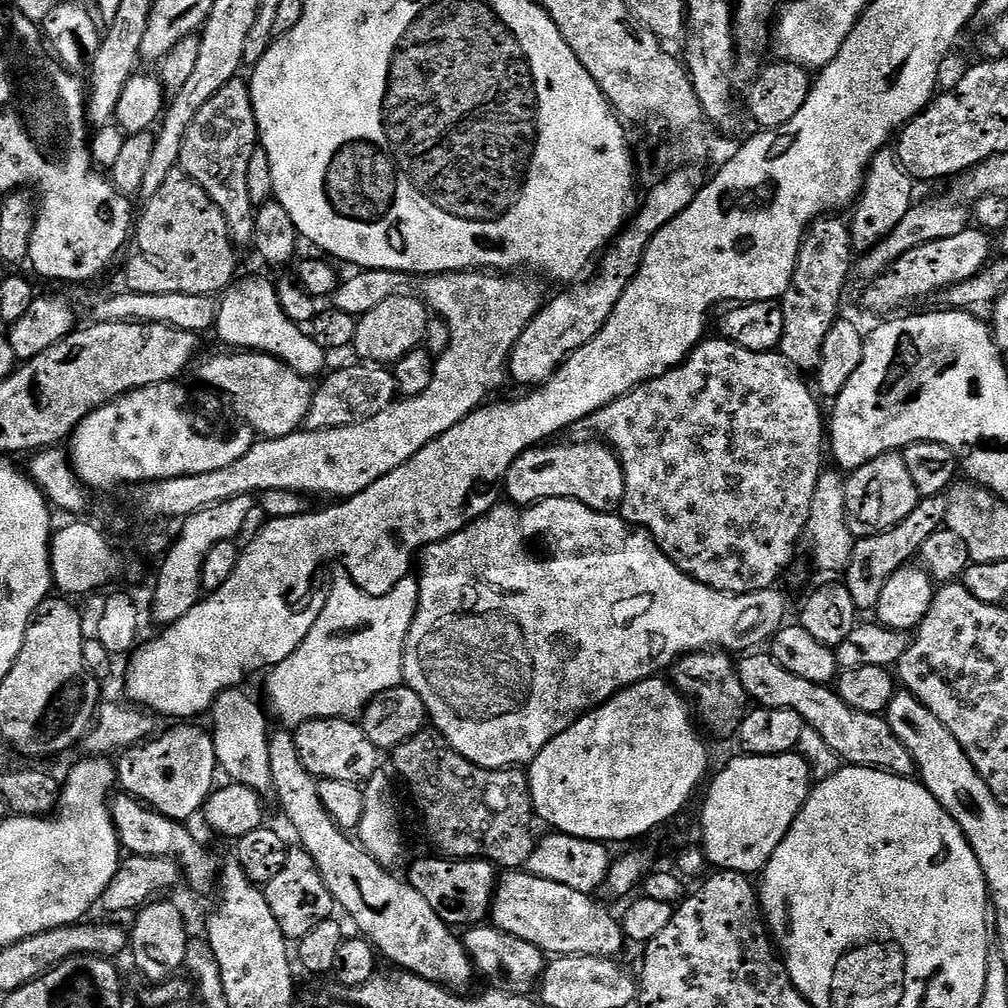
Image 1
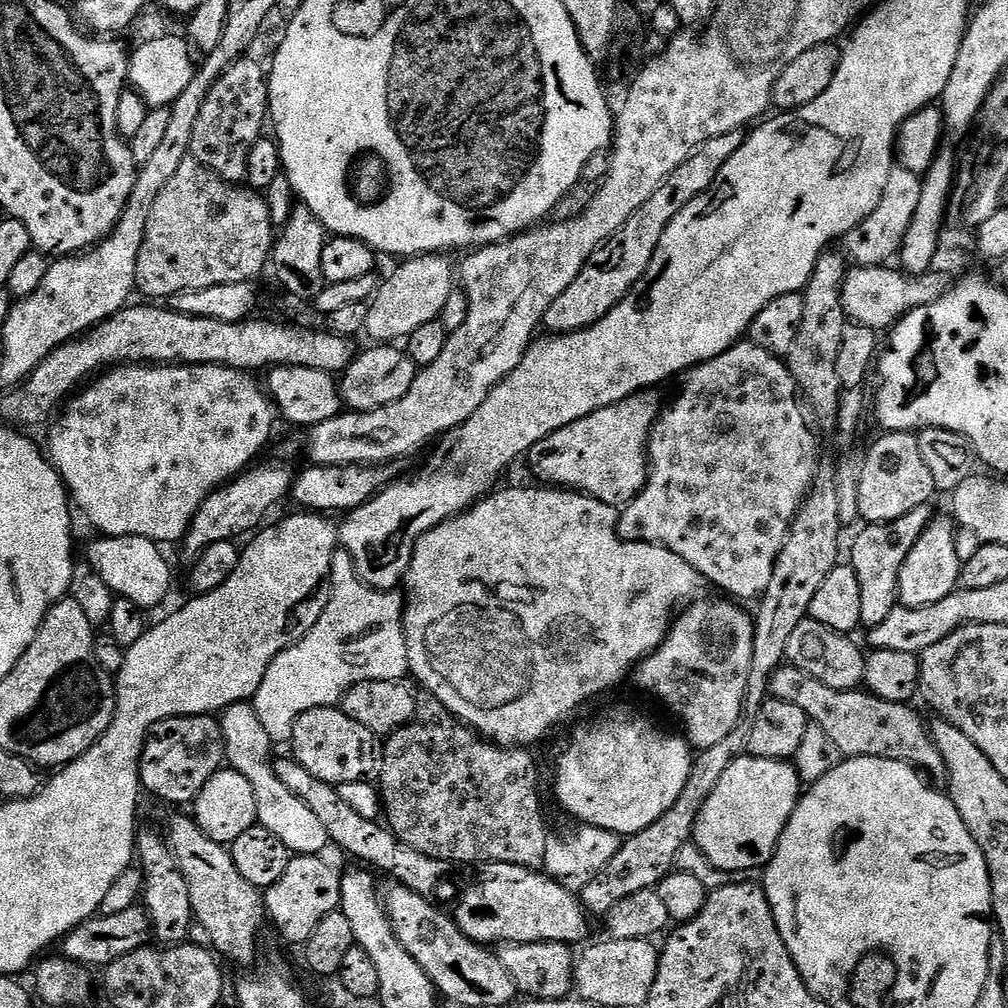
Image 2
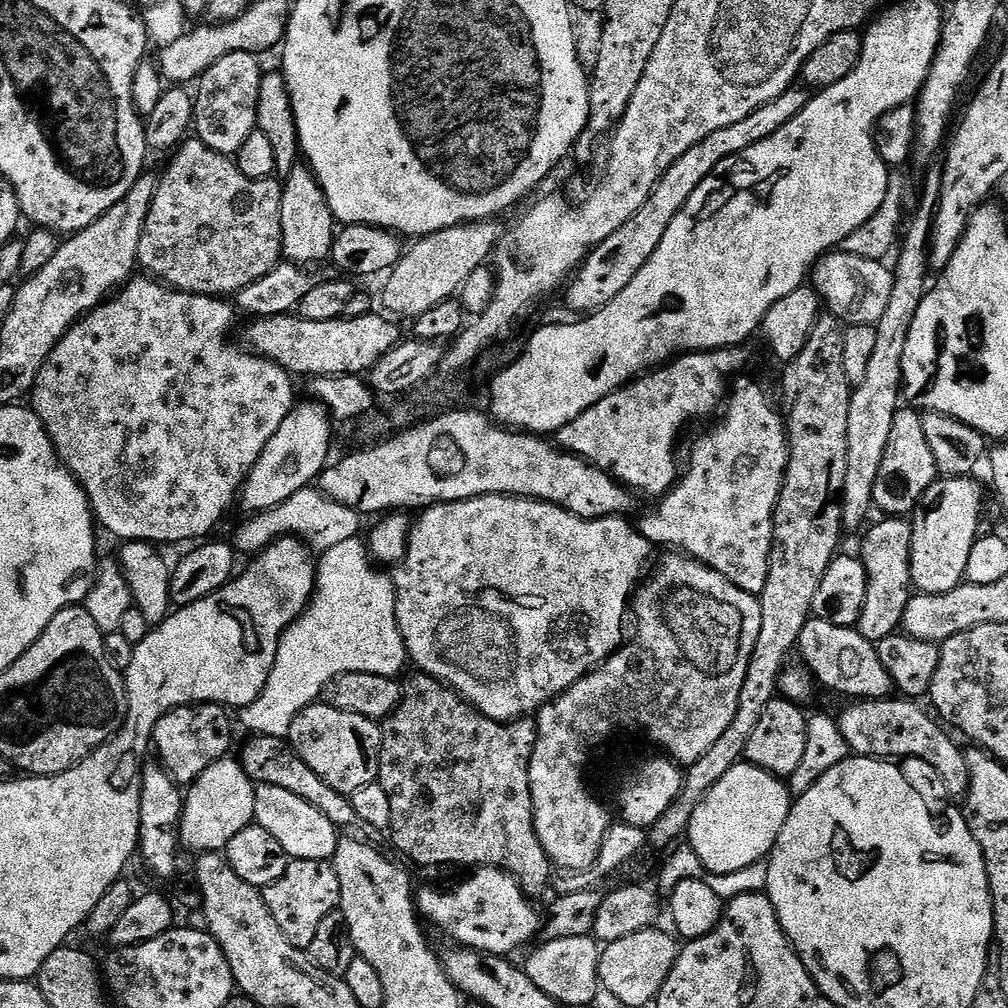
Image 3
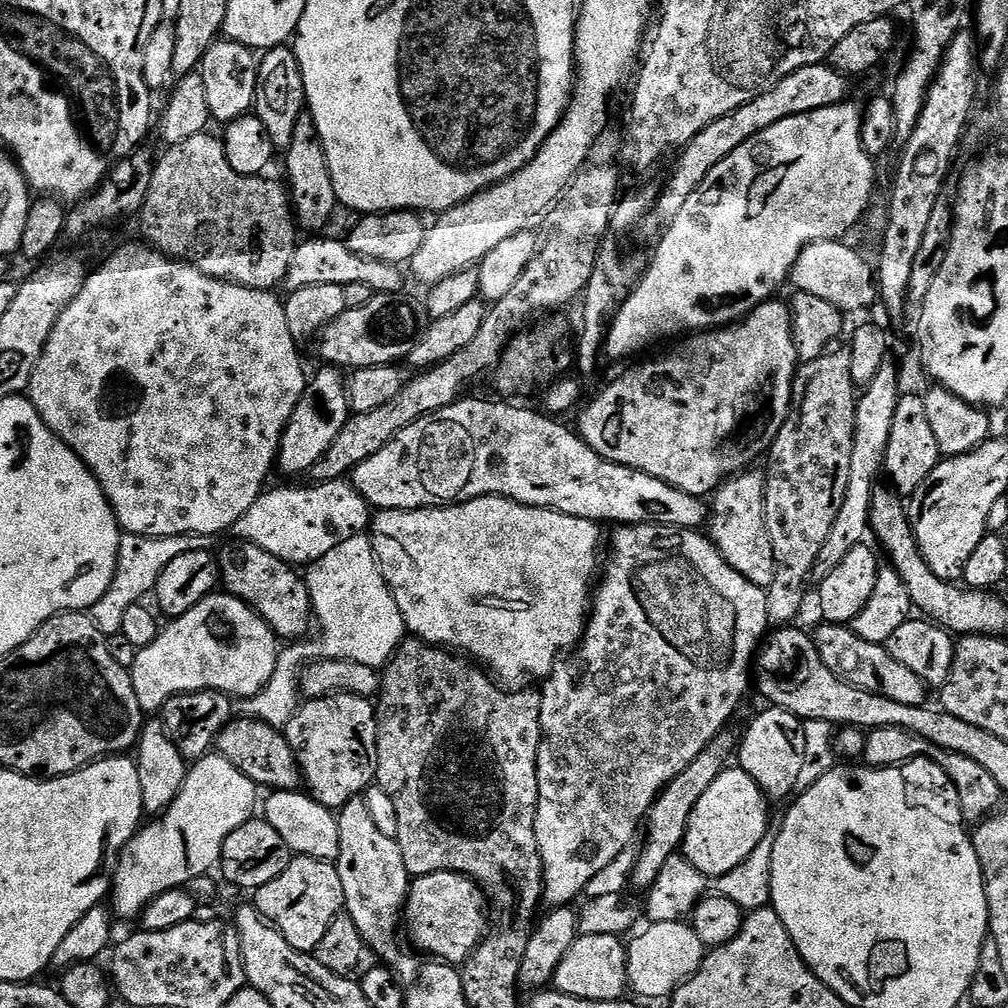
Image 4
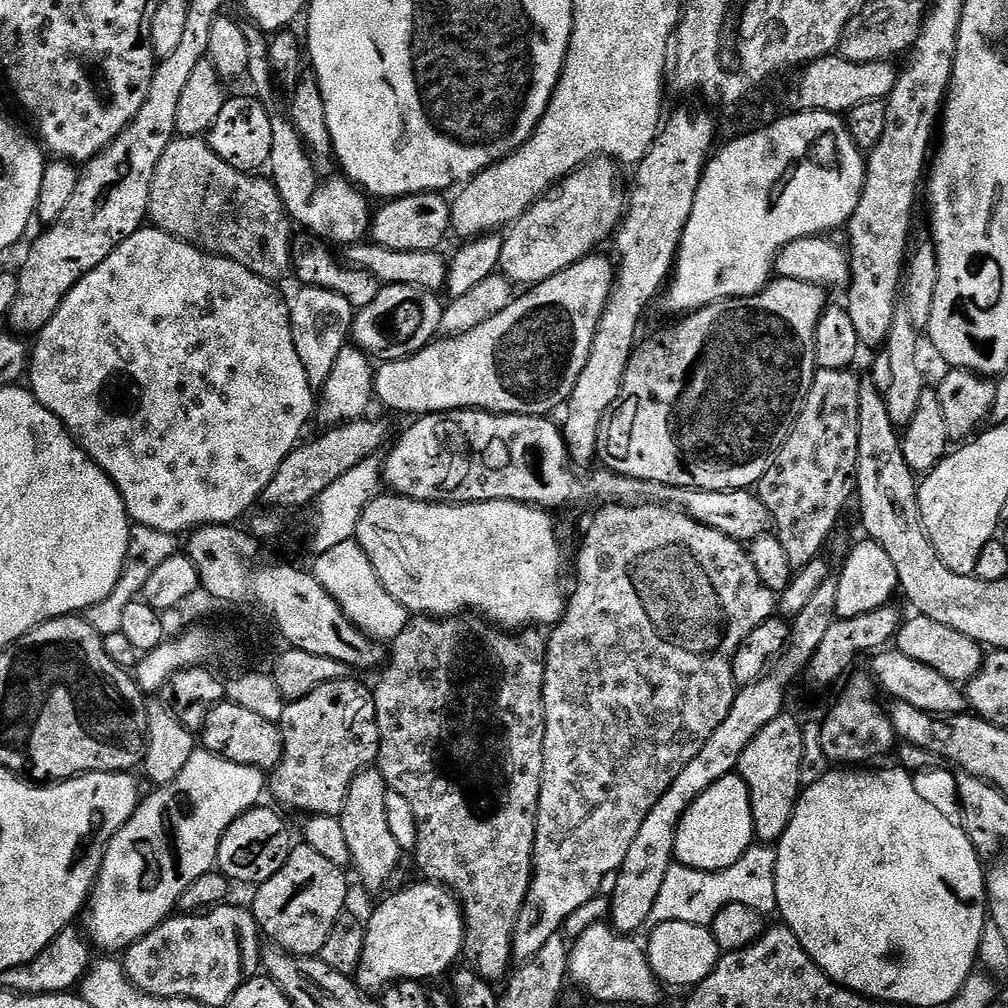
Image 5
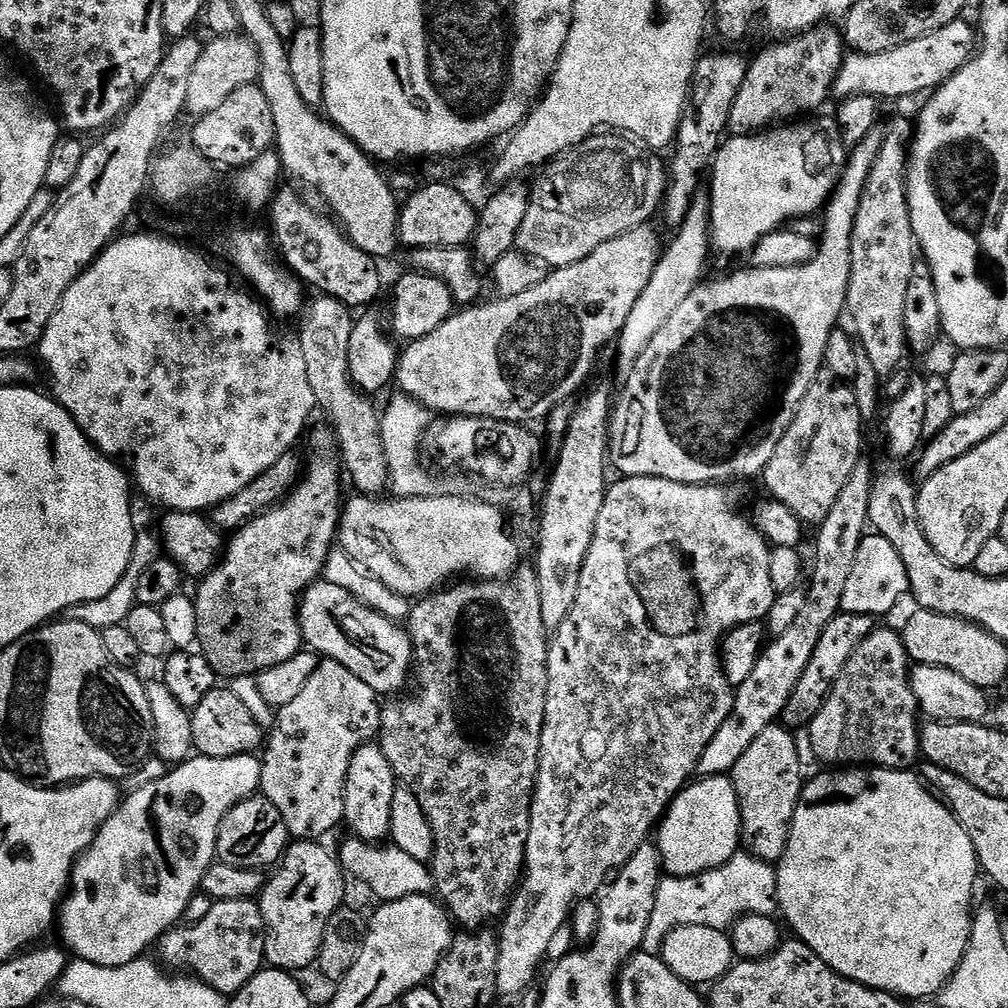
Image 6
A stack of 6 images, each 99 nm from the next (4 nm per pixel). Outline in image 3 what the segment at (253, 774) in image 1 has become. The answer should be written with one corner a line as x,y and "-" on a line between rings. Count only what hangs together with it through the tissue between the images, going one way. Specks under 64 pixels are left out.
269,784
259,785
254,798
255,823
259,824
266,834
274,834
292,860
326,860
331,861
336,853
338,830
310,802
298,798
298,794
290,794
290,790
282,790

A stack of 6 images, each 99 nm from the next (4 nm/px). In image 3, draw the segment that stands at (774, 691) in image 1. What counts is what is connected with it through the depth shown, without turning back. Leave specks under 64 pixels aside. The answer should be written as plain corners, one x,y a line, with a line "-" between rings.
885,698
883,700
857,699
848,702
844,709
838,713
839,726
842,736
848,743
849,749
857,756
874,756
878,760
891,761
892,756
913,756
916,760
925,760
938,775
944,779
948,788
967,789
970,770
968,769
968,758
965,749
959,748
954,741
948,737
949,729
927,707
919,708
917,701
912,698

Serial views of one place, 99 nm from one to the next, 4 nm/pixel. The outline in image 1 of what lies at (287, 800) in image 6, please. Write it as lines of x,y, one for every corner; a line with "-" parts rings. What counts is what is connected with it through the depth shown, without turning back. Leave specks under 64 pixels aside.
352,718
338,720
306,720
294,732
298,758
310,774
320,780
337,780
363,785
377,775
381,749
366,738
363,728

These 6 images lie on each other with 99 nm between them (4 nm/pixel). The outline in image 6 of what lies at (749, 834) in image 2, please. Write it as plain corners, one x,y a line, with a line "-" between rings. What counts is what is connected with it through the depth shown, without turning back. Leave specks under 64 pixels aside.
727,775
705,776
675,796
659,825
658,847
663,871
670,876
697,876
725,864
741,851
740,803

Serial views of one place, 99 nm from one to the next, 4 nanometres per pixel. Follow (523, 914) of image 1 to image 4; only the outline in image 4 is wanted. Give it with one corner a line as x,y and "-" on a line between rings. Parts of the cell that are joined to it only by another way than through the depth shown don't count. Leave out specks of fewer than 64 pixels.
431,872
425,876
415,877
408,890
406,905
407,924
409,920
407,931
410,933
411,943
421,953
437,960
443,960
445,964
463,965
484,939
486,929
489,927
489,917
488,920
484,917
484,904
486,908
484,889
471,876
464,876
461,872

